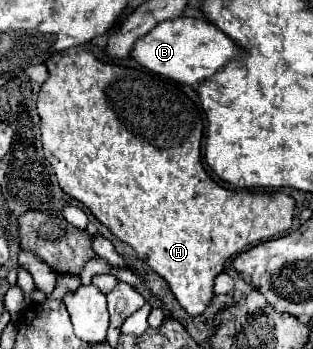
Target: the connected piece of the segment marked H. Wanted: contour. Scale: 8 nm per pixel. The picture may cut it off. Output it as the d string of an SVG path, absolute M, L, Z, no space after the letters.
M79 51L79 53L71 53L71 55L51 55L47 61L47 69L49 69L49 79L43 83L39 97L37 97L37 105L39 105L39 117L41 117L41 141L43 141L43 153L47 157L47 161L51 163L59 187L73 199L77 199L79 203L83 203L97 221L101 221L119 241L131 245L137 253L139 259L145 259L147 265L159 273L167 283L171 293L175 295L175 299L179 301L179 305L191 315L197 317L201 315L211 299L213 299L213 279L225 269L225 263L229 257L239 255L239 251L247 251L249 247L269 241L273 237L279 237L281 233L287 233L291 229L291 221L293 221L293 209L295 209L295 201L291 195L287 193L255 193L255 191L245 191L245 189L225 189L221 185L217 185L207 171L201 165L201 135L203 135L203 115L199 111L197 105L193 105L193 101L179 91L169 79L159 77L151 71L137 71L137 69L127 69L121 65L113 65L107 61L99 61L97 57L93 57L91 51Z

